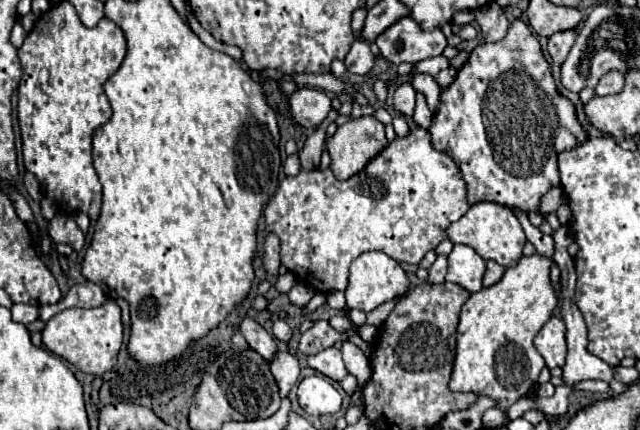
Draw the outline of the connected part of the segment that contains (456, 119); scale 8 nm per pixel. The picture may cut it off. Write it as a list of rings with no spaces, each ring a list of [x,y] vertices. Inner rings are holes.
[[[515,19],[509,25],[509,31],[501,41],[485,43],[471,51],[469,61],[457,71],[455,81],[441,91],[439,113],[435,113],[429,133],[433,147],[453,157],[459,165],[469,189],[471,205],[495,201],[523,211],[525,215],[539,213],[541,197],[549,189],[561,187],[557,155],[587,141],[587,131],[577,119],[575,105],[557,91],[551,65],[543,57],[541,45],[521,19]]]

